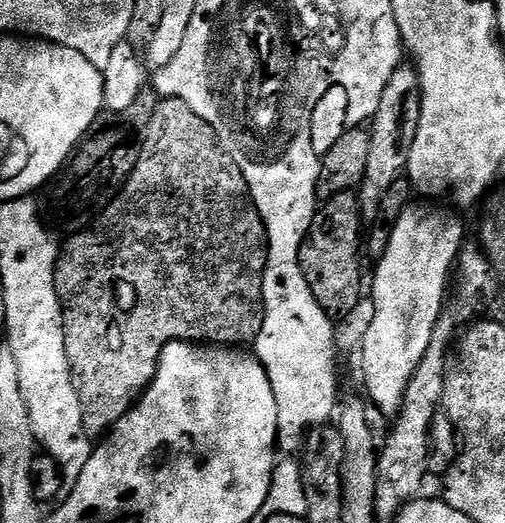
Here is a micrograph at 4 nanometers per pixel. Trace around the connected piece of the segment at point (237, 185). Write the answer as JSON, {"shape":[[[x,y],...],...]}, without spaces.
{"shape":[[[164,98],[156,101],[153,120],[149,120],[141,156],[129,180],[123,185],[122,192],[87,229],[70,235],[66,241],[67,243],[62,243],[59,261],[55,263],[55,287],[59,302],[63,305],[65,353],[69,360],[71,379],[81,404],[83,423],[88,434],[92,436],[110,431],[115,422],[121,420],[121,416],[125,416],[138,402],[139,395],[147,389],[157,372],[161,352],[171,342],[197,342],[222,344],[228,348],[247,348],[261,336],[261,328],[265,324],[263,277],[267,267],[267,229],[255,202],[251,199],[241,168],[237,168],[233,156],[225,152],[213,128],[205,124],[205,120],[201,120],[201,116],[197,116],[197,112],[193,112],[193,108],[189,108],[189,104],[185,104],[180,98]]]}

